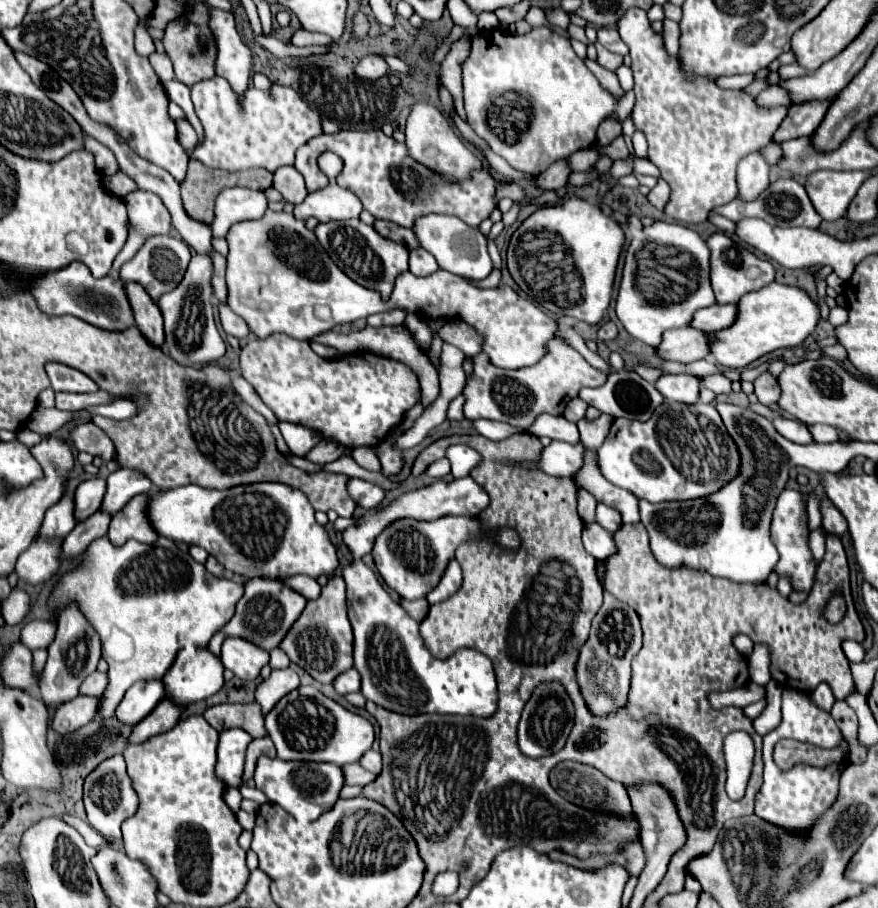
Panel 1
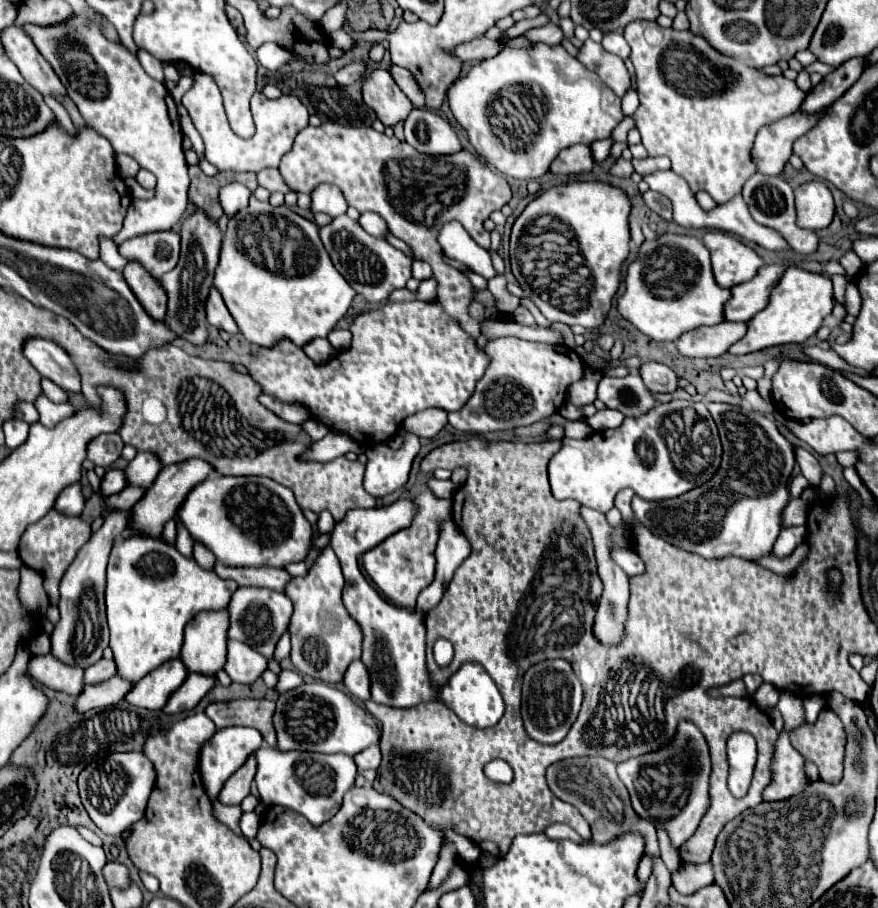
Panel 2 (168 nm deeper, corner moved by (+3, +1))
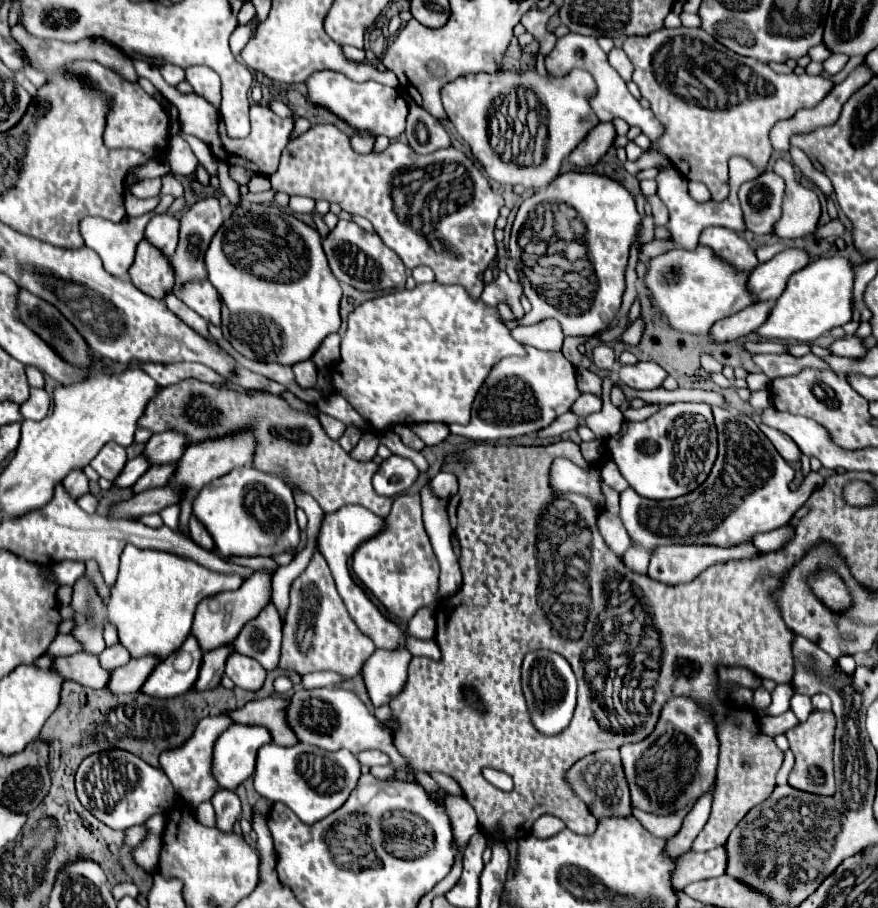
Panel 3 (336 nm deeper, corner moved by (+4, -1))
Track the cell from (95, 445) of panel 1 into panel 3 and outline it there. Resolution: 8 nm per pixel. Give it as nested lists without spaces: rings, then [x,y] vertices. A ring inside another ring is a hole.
[[[108,442],[108,444],[96,454],[96,458],[90,462],[90,466],[92,466],[100,476],[104,476],[104,478],[110,480],[110,482],[120,474],[120,470],[124,468],[124,464],[126,464],[126,450],[124,450],[122,446],[118,446],[118,444],[114,444],[114,442]]]

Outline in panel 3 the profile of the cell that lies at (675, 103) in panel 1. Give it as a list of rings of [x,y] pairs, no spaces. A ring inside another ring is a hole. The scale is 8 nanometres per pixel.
[[[662,28],[650,36],[628,36],[624,52],[634,64],[632,80],[638,84],[642,96],[650,102],[650,110],[664,124],[664,134],[650,144],[650,150],[662,154],[672,166],[688,180],[702,182],[712,194],[712,200],[720,202],[728,196],[728,160],[742,156],[750,160],[760,172],[766,170],[772,148],[768,140],[770,128],[784,118],[790,118],[800,108],[814,108],[832,88],[832,82],[822,76],[796,76],[776,74],[758,60],[750,60],[730,52],[718,44],[702,28]]]

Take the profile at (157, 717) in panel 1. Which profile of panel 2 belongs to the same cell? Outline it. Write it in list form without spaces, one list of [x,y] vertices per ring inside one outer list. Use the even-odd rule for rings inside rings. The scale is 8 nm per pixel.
[[[189,674],[187,680],[181,684],[181,688],[177,688],[167,706],[163,708],[163,712],[167,714],[177,714],[177,712],[185,712],[185,710],[193,710],[199,700],[217,684],[217,676],[211,674],[211,678],[203,678],[203,674]]]

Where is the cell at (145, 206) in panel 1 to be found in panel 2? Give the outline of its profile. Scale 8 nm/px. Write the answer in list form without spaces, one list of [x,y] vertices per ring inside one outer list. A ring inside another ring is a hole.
[[[77,16],[63,26],[27,26],[25,30],[45,60],[53,66],[85,122],[103,134],[117,154],[135,158],[141,168],[157,176],[155,198],[133,200],[125,224],[113,240],[121,244],[133,236],[171,230],[187,208],[189,176],[181,148],[183,132],[179,126],[177,106],[165,84],[153,80],[123,44],[109,42],[95,22],[85,26],[85,16]]]

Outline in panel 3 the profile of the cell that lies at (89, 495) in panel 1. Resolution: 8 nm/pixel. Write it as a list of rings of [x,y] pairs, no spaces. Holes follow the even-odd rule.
[[[136,456],[134,460],[128,460],[126,466],[124,466],[124,470],[120,472],[120,476],[114,480],[114,486],[118,486],[118,488],[130,488],[148,468],[150,468],[150,464],[142,456]]]

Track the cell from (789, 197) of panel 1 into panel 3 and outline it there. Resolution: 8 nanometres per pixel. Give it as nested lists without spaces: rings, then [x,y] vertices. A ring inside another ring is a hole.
[[[768,170],[740,186],[738,196],[750,232],[760,236],[774,234],[774,224],[782,216],[784,188],[786,188],[784,180]]]

